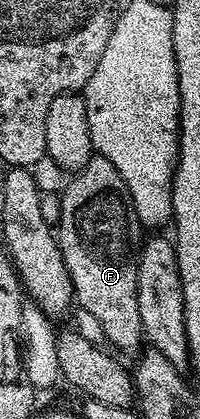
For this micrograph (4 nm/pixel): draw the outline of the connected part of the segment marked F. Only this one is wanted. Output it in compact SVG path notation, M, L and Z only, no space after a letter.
M93 155L73 177L76 178L65 184L59 198L58 240L72 280L75 304L80 304L100 324L113 350L139 350L145 340L142 315L138 315L142 226L132 206L132 196L122 175L118 175L118 167L99 155Z

